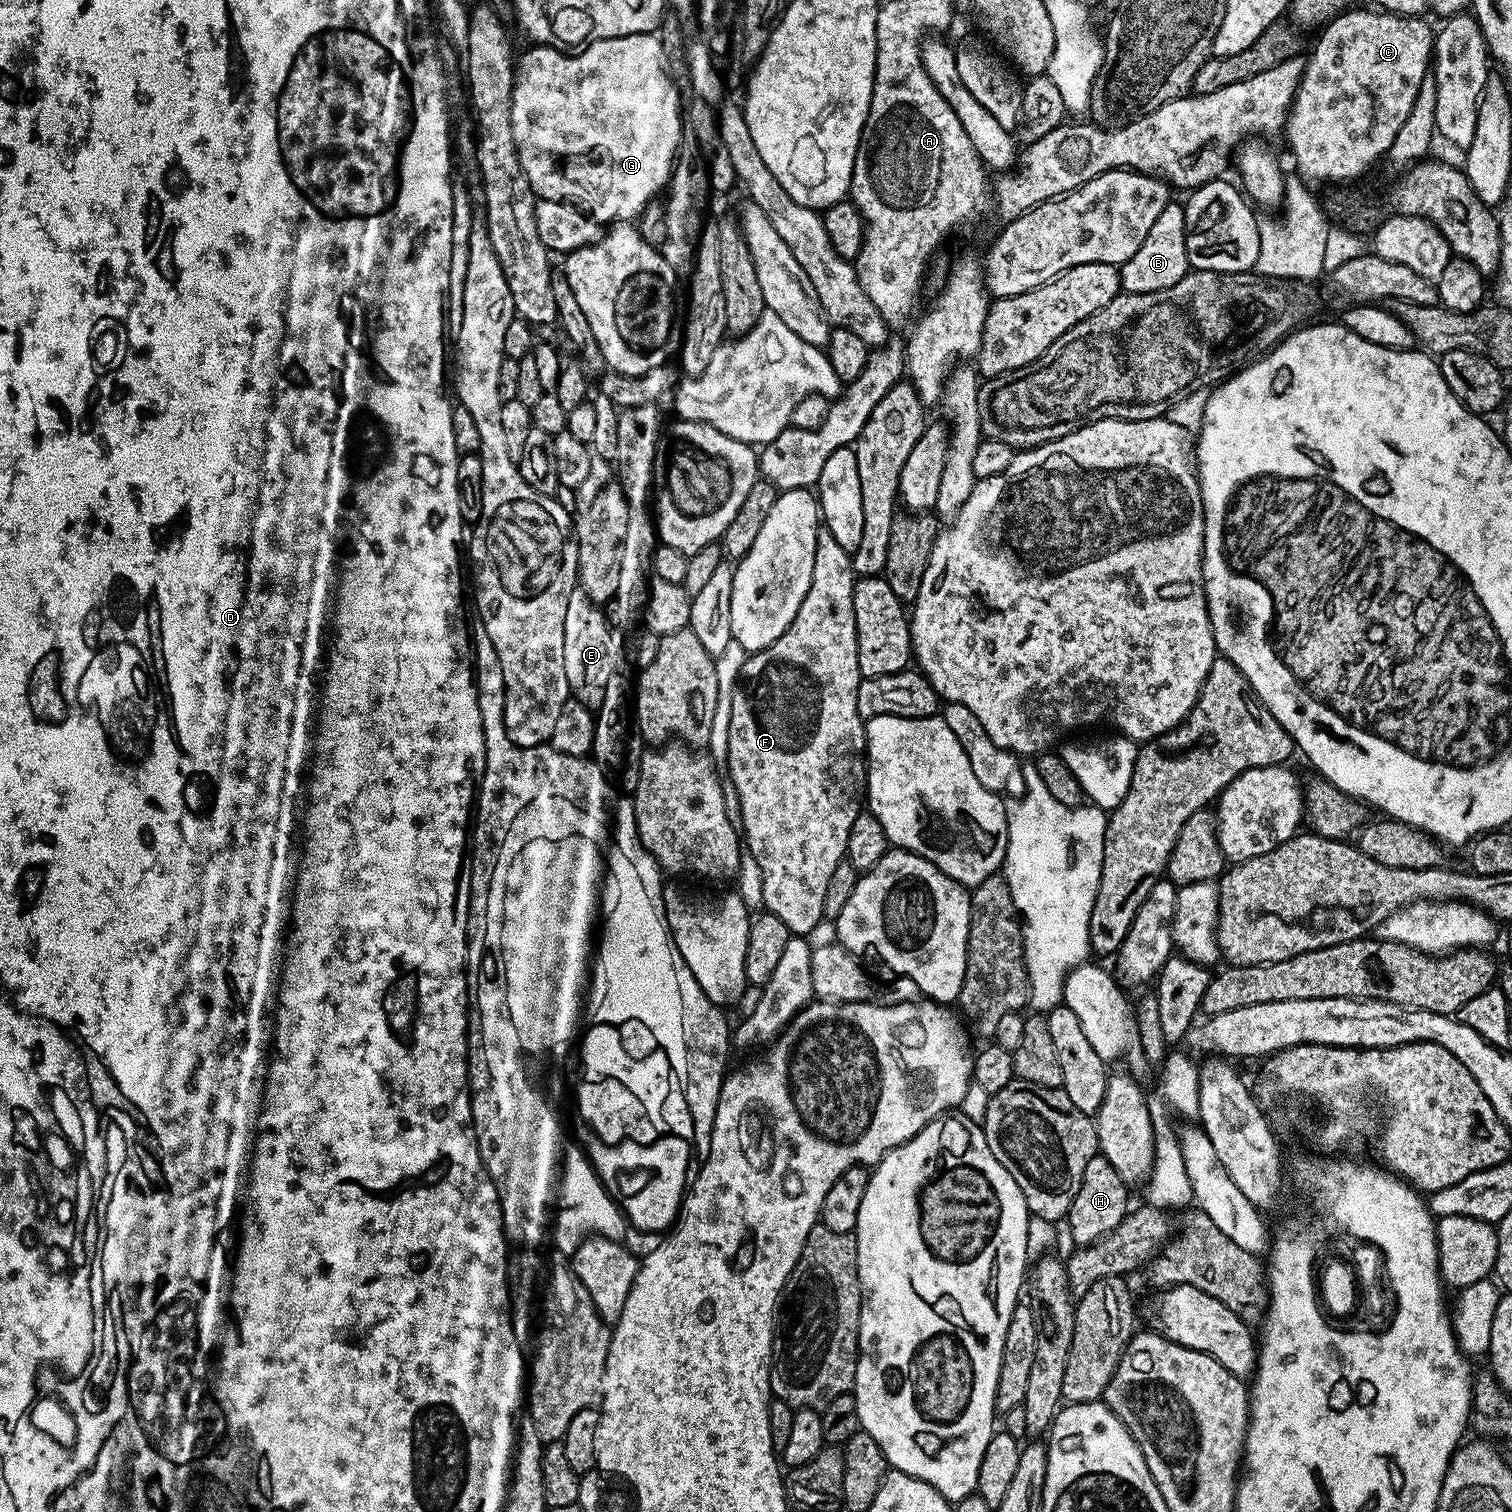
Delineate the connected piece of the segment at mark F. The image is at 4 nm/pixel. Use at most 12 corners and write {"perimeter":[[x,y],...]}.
{"perimeter":[[816,534],[726,771],[764,908],[825,919],[868,786],[854,573]]}

